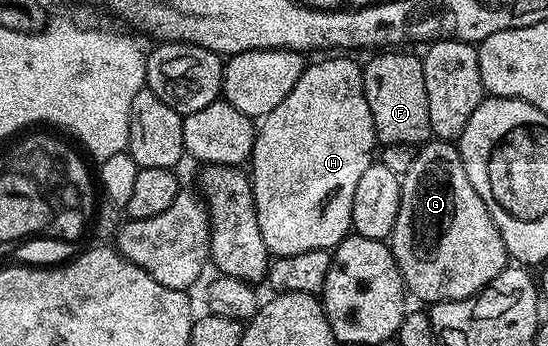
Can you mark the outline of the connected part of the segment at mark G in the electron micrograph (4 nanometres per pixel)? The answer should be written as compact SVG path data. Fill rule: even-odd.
M437 139L427 141L415 152L412 167L408 167L401 179L400 211L388 244L394 251L403 285L425 303L463 301L476 296L492 283L492 279L496 279L496 275L500 275L502 269L507 268L508 254L484 199L476 195L476 187L472 187L468 180L468 171L464 171L457 144Z

